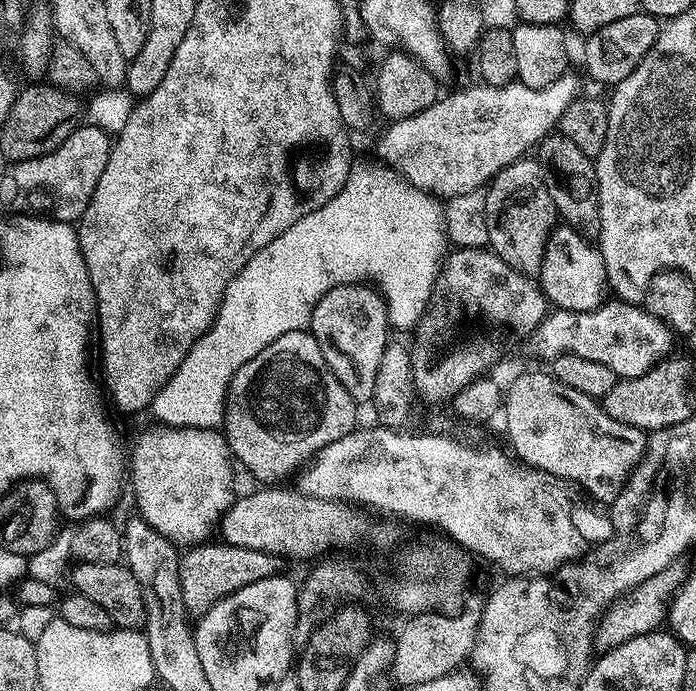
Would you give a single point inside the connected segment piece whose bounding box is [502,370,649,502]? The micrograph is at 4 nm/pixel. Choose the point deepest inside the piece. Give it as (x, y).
(564, 433)

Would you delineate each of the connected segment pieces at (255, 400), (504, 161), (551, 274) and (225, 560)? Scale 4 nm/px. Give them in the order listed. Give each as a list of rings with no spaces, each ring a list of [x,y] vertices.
[[[301,330],[274,338],[270,346],[258,350],[250,362],[235,372],[224,399],[222,431],[228,439],[228,451],[239,467],[241,464],[254,479],[264,480],[260,482],[284,482],[291,472],[299,473],[330,442],[350,434],[358,424],[356,411],[356,401],[346,394],[346,386],[334,378],[330,366],[326,366],[326,358],[322,358],[322,350],[311,331]]]
[[[565,74],[558,77],[554,82],[550,82],[550,86],[545,88],[531,88],[519,82],[513,82],[506,86],[490,87],[485,84],[477,84],[474,88],[466,88],[458,92],[454,92],[446,97],[439,97],[435,103],[427,107],[426,110],[419,111],[416,115],[411,115],[410,118],[393,121],[390,127],[382,136],[378,144],[379,159],[389,167],[396,169],[401,176],[410,181],[416,188],[422,189],[424,192],[429,192],[432,195],[447,200],[454,195],[466,194],[470,191],[479,190],[484,185],[487,185],[493,176],[496,176],[501,169],[510,166],[514,161],[527,157],[539,145],[540,141],[545,136],[549,135],[559,125],[562,114],[566,110],[566,106],[570,106],[570,102],[577,99],[578,93],[581,91],[580,80],[573,74]]]
[[[567,226],[553,228],[548,236],[538,273],[538,285],[547,303],[553,309],[562,311],[594,311],[605,302],[610,292],[599,247]]]
[[[205,542],[189,547],[180,557],[182,602],[192,618],[205,616],[219,600],[225,600],[242,586],[262,582],[262,578],[270,578],[281,571],[282,560],[279,556],[223,542],[212,543]]]

